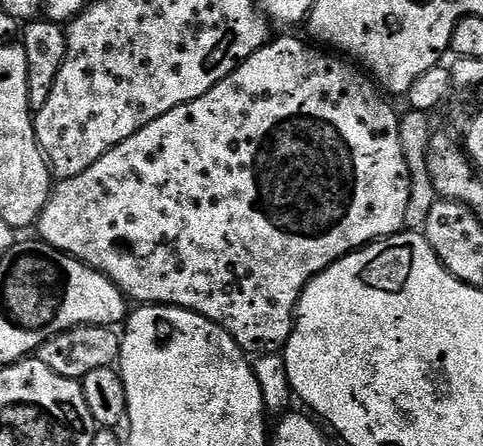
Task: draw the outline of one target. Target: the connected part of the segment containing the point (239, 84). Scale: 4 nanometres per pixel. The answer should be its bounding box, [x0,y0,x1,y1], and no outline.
[36,38,410,352]

